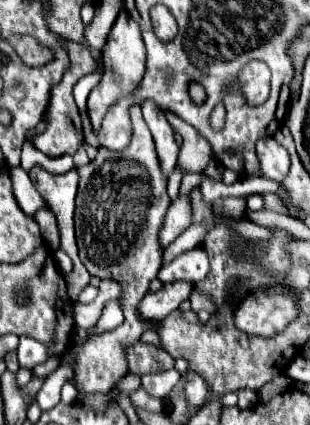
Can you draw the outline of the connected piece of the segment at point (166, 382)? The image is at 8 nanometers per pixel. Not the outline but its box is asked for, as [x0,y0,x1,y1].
[142,368,180,398]

